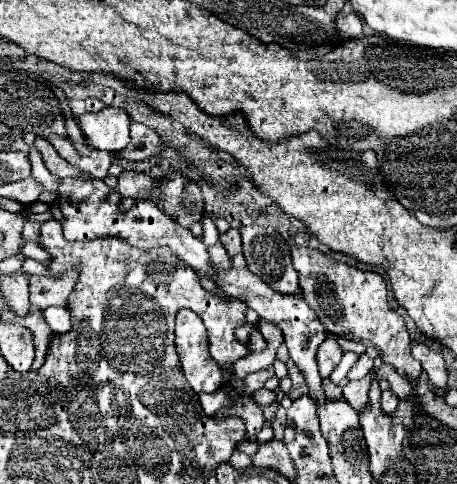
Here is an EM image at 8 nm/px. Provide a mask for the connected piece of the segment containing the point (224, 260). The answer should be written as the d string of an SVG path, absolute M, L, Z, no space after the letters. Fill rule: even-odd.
M217 242L215 246L209 248L209 260L211 260L211 266L215 270L227 270L227 268L232 267L231 260L229 260L229 256L227 256L227 252L225 252L221 242Z

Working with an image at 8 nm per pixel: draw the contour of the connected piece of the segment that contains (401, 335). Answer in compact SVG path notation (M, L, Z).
M289 244L293 254L293 266L299 272L299 286L307 304L317 312L321 324L335 336L349 340L365 340L367 346L377 348L383 362L403 368L407 376L417 382L421 376L421 364L411 356L411 338L403 318L389 306L387 284L381 274L371 270L359 270L349 266L321 250L309 246Z

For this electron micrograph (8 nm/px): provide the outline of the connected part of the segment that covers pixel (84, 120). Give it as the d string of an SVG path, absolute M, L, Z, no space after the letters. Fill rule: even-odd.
M103 108L101 112L85 112L79 116L89 146L107 152L119 152L131 140L131 116L123 108Z

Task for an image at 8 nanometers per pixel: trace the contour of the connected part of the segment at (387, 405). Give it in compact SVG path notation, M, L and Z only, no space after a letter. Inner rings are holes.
M385 390L381 394L381 408L387 414L393 414L399 408L399 398L397 398L397 394L393 390Z

